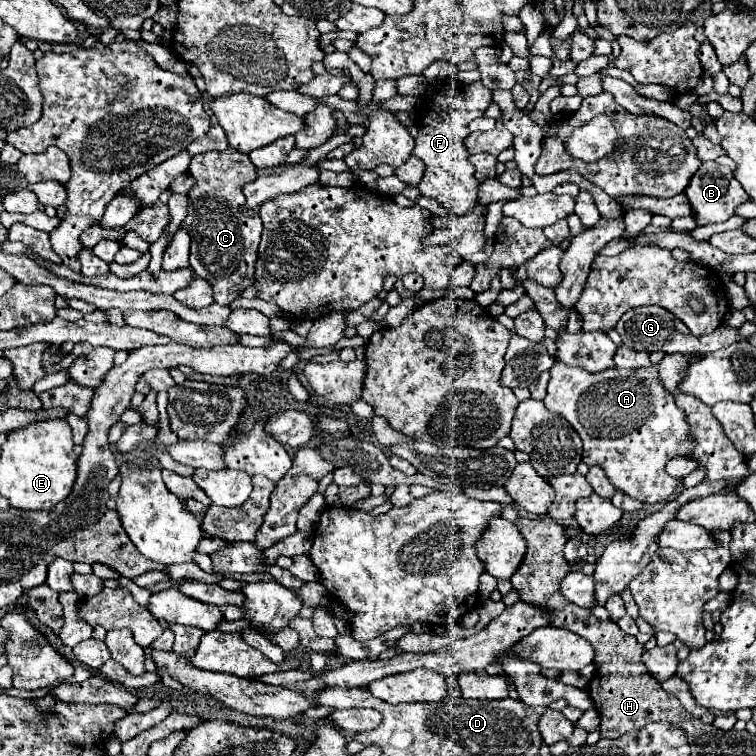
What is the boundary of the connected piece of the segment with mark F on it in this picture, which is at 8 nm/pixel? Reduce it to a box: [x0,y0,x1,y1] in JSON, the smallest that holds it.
[413,82,493,216]

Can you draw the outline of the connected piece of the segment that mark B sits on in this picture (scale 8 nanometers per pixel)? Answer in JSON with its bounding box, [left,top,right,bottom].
[685,162,749,226]

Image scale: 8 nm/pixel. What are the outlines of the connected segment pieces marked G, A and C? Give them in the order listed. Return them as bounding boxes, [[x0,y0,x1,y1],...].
[[615,306,741,354],[543,362,693,504],[183,148,261,306]]

